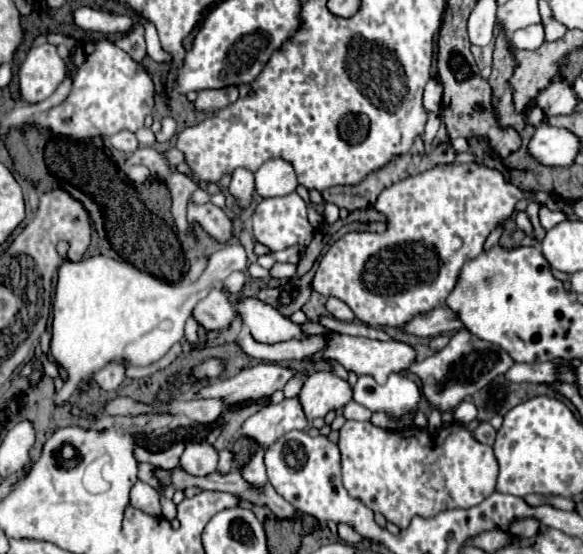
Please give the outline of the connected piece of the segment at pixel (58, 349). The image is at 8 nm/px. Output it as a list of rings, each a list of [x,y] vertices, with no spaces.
[[[225,244],[217,252],[211,254],[209,264],[205,272],[199,276],[197,282],[181,280],[177,284],[169,284],[161,278],[155,278],[147,272],[137,270],[129,262],[119,262],[107,256],[91,256],[79,262],[63,260],[59,266],[59,280],[57,280],[57,294],[53,304],[53,332],[51,332],[51,354],[69,372],[69,380],[65,380],[63,388],[57,392],[55,402],[63,404],[69,400],[77,384],[89,376],[101,370],[111,360],[127,360],[133,366],[149,366],[157,360],[161,360],[173,344],[177,344],[183,338],[183,328],[187,318],[191,316],[195,304],[209,294],[211,288],[219,286],[231,272],[245,270],[247,258],[241,244]]]

